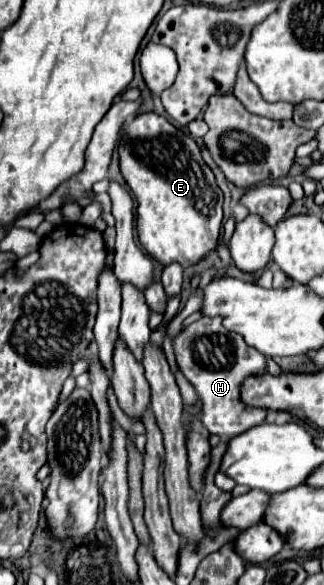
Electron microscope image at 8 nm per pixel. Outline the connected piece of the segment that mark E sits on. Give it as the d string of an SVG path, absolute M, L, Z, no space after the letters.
M149 111L123 125L117 151L121 175L137 201L137 235L149 257L161 261L163 265L177 261L183 267L189 267L197 263L205 253L215 249L223 219L223 193L215 183L213 171L205 165L199 145L189 135L173 127L165 117Z

